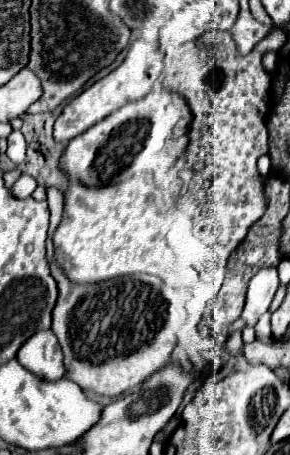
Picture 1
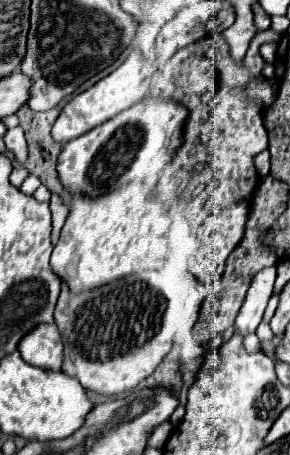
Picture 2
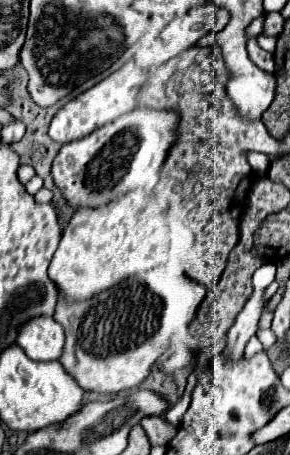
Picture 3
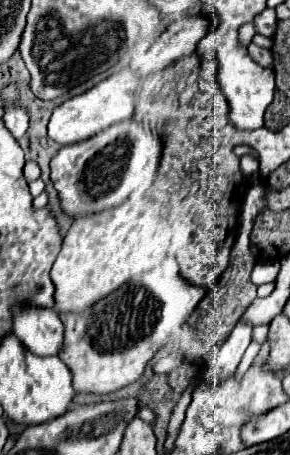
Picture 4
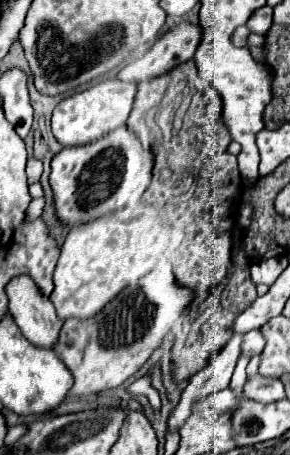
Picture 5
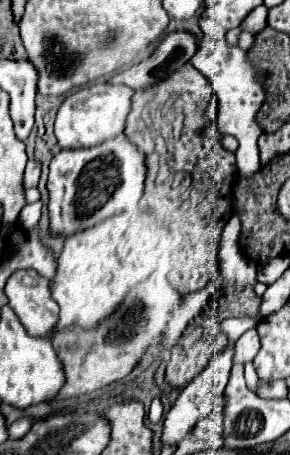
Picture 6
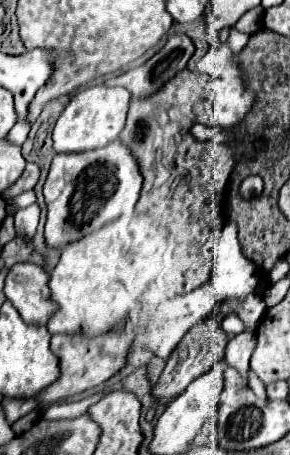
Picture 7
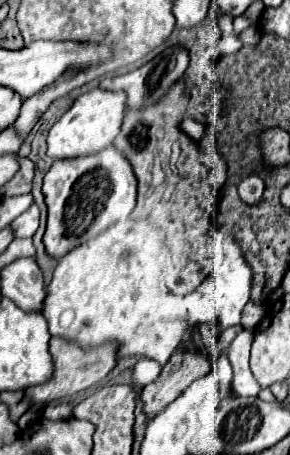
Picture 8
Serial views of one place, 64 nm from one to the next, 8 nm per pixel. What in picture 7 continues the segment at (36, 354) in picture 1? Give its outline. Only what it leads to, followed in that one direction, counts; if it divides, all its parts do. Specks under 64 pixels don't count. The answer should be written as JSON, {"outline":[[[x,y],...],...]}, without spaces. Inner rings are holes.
{"outline":[[[18,262],[10,268],[4,294],[26,324],[46,326],[58,304],[50,298],[50,276],[34,264]]]}

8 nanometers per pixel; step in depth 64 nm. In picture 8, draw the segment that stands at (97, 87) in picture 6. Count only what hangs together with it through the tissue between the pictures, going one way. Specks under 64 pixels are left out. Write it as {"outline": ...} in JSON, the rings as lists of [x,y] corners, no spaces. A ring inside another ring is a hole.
{"outline":[[[94,88],[90,92],[80,94],[74,100],[74,104],[62,114],[62,118],[50,128],[48,156],[52,156],[54,160],[62,160],[96,154],[108,148],[120,132],[124,112],[126,112],[126,94],[122,90],[110,92],[104,88]]]}

